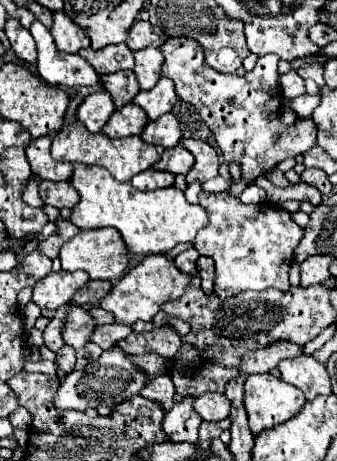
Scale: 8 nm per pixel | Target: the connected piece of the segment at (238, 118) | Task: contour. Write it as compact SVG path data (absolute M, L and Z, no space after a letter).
M183 36L169 38L159 50L165 56L163 76L175 82L177 96L199 110L203 122L213 132L225 162L235 160L241 164L241 182L231 186L227 190L229 194L239 196L249 184L255 182L257 176L271 172L285 159L303 156L315 146L317 124L313 122L313 118L297 120L297 124L289 126L289 132L285 132L287 126L279 120L281 90L277 82L277 56L261 56L251 72L247 72L245 76L237 76L221 74L209 68L201 46Z

